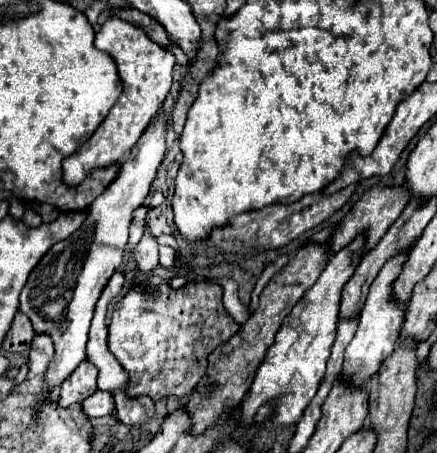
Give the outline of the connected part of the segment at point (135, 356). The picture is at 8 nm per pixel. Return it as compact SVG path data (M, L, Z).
M148 275L116 303L108 327L108 349L130 375L128 395L148 395L154 401L160 401L162 397L184 397L186 393L190 393L206 373L208 355L218 345L228 341L238 329L240 325L228 315L222 305L222 289L218 285L186 283L182 289L174 291L166 279L158 275Z

